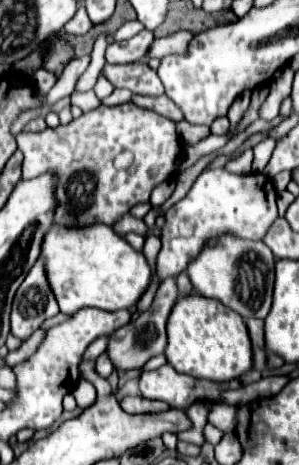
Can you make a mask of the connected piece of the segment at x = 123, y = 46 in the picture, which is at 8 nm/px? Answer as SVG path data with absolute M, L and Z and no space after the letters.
M142 30L140 34L136 34L134 38L126 40L126 42L114 42L106 48L106 62L110 64L128 64L128 62L136 62L144 58L144 50L148 50L148 46L152 44L154 36L150 30Z

